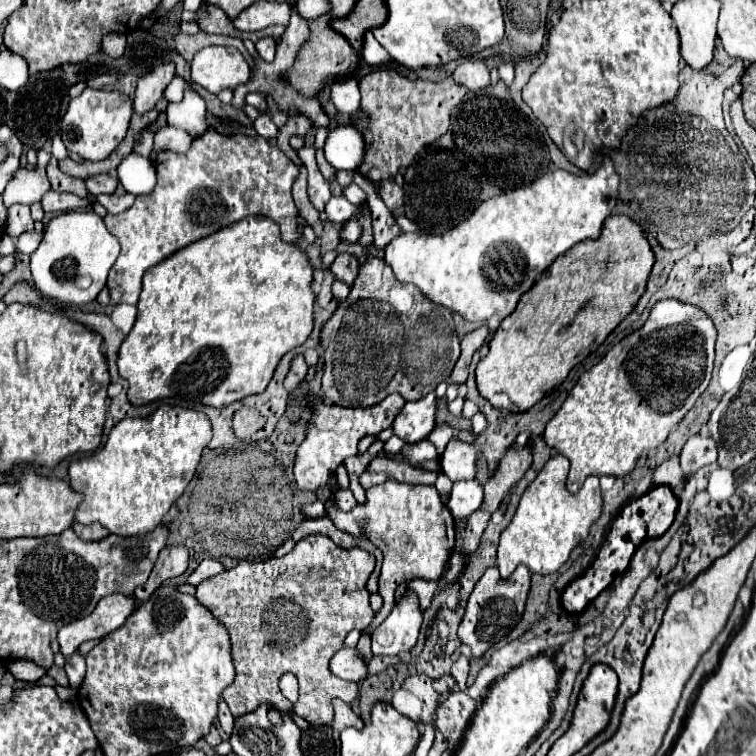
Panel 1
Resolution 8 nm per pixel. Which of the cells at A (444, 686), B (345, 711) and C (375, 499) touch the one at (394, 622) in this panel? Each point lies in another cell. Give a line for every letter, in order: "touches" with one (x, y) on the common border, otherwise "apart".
A: apart
B: apart
C: touches (386, 616)

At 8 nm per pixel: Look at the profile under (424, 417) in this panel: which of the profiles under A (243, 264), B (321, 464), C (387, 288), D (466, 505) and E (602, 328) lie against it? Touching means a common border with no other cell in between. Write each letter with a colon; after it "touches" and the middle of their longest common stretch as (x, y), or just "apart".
A: apart
B: touches (397, 413)
C: touches (421, 397)
D: apart
E: apart

